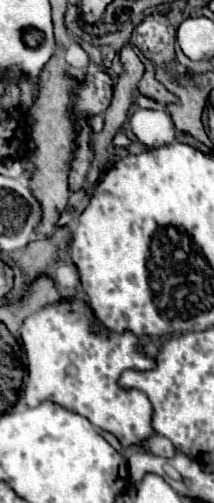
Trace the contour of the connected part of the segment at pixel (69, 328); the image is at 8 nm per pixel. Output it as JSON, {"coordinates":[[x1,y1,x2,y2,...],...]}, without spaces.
{"coordinates":[[71,299,69,303,59,301,53,305,45,305,37,313,29,315,19,329,19,337,23,343,25,355,27,355,27,381,23,385,23,399,29,407,37,407,39,403,51,399,51,401,67,407,69,411,75,411,75,413,87,417,95,427,115,435,123,447,141,445,143,441,147,441,155,435,155,431,151,427,153,407,151,407,151,401,147,399,147,395,143,391,125,389,119,385,119,377,127,369,149,371,149,369,157,367,157,361,143,353,141,341,137,335,133,335,131,331,115,333,109,329,97,329,93,311,83,301]]}

